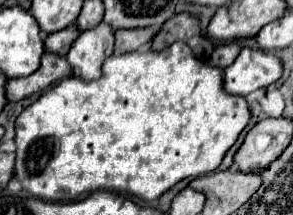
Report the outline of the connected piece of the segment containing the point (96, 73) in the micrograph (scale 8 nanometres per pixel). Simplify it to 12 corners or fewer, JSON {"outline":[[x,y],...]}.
{"outline":[[103,22],[73,42],[73,76],[91,82],[113,54],[113,28]]}

